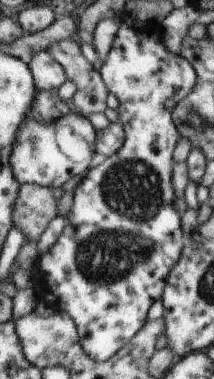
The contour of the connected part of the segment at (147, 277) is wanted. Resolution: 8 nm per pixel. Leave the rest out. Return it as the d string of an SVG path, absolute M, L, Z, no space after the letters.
M122 21L118 25L110 51L104 59L104 63L97 68L100 77L107 89L107 93L112 93L118 100L116 113L118 114L118 123L122 125L124 131L124 141L116 153L106 156L104 161L99 165L89 167L82 179L76 185L74 190L74 201L70 213L66 216L66 229L60 236L60 239L52 246L42 257L37 257L37 262L32 267L31 273L34 275L34 288L39 299L51 306L55 311L64 311L70 313L76 322L80 334L80 345L86 351L88 357L94 359L97 363L106 361L114 356L123 345L135 336L135 333L143 327L147 320L147 311L150 305L162 296L162 287L166 285L166 276L170 268L178 261L180 257L180 247L182 247L182 231L180 231L180 215L174 209L174 189L170 183L170 167L172 167L172 151L176 145L176 127L174 119L170 119L170 111L173 110L180 100L187 99L189 93L195 88L196 80L195 69L191 63L180 55L170 53L162 45L162 33L156 26L150 24L150 29L144 31L138 25L130 25L130 21Z

